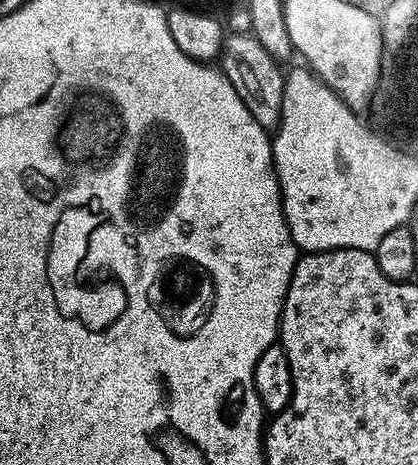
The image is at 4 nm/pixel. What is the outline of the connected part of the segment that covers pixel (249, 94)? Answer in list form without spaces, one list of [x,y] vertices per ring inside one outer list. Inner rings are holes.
[[[251,33],[244,35],[229,34],[224,40],[223,48],[218,56],[219,70],[234,85],[234,93],[242,97],[242,105],[258,121],[258,125],[265,129],[275,128],[280,121],[280,102],[284,92],[283,70],[279,71],[277,60],[259,44]]]

